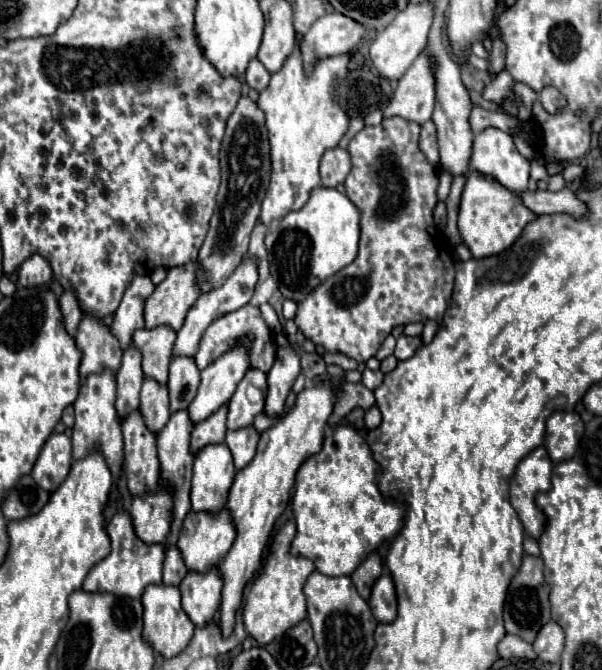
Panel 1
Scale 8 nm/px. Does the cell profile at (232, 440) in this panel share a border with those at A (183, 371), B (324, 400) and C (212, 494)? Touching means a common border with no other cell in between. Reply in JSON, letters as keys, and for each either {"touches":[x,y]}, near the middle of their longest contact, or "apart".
{"A":"apart","B":{"touches":[253,456]},"C":{"touches":[231,456]}}

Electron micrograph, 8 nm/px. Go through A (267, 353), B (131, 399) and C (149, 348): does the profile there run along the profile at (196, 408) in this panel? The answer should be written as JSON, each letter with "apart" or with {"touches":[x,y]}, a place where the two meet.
{"A":{"touches":[230,349]},"B":"apart","C":"apart"}

